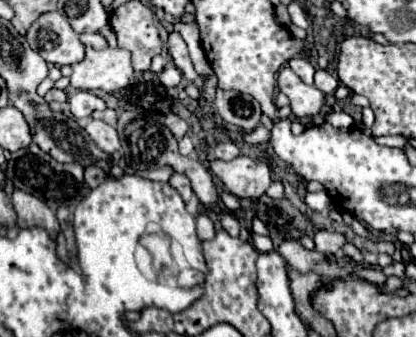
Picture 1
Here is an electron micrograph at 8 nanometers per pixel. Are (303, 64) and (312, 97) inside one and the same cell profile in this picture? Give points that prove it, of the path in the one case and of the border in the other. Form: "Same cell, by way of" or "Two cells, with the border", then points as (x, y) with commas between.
Two cells, with the border (287, 65), (291, 67), (291, 69), (298, 75), (298, 78), (301, 78), (305, 83), (307, 83), (307, 85), (314, 84)

